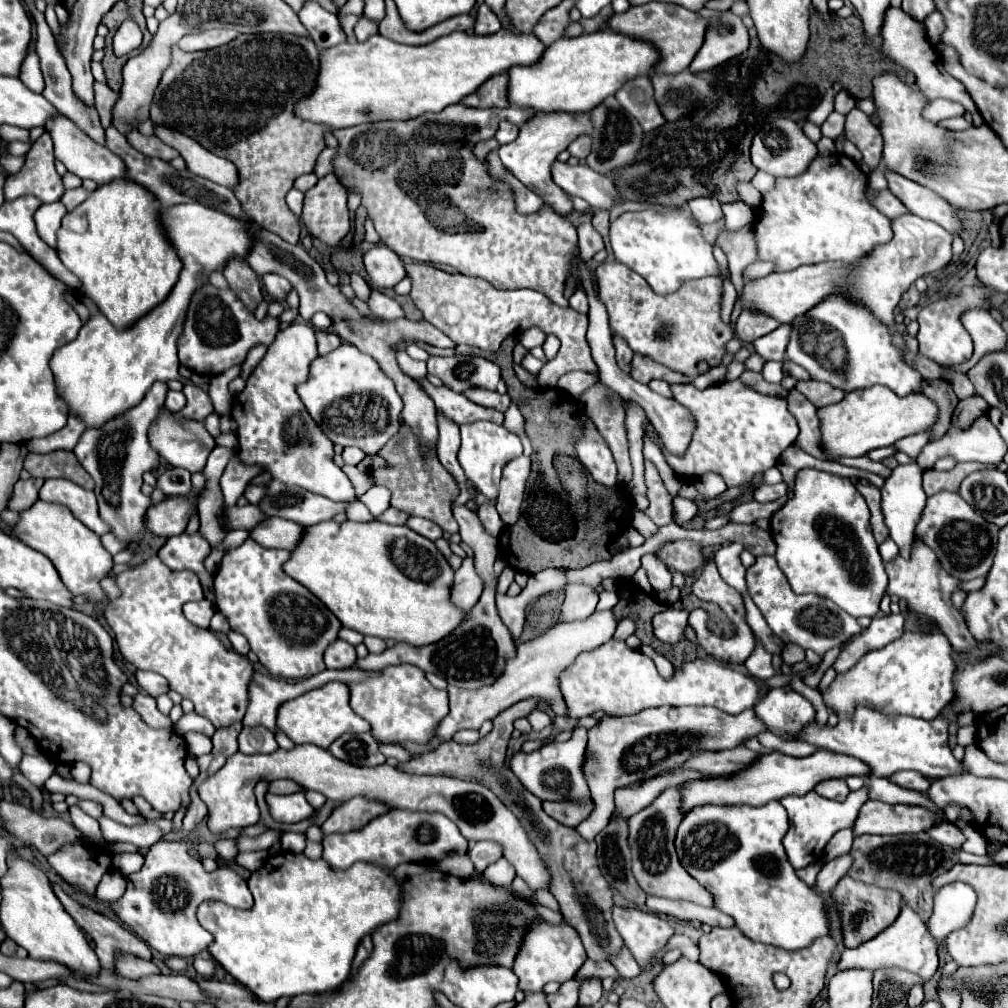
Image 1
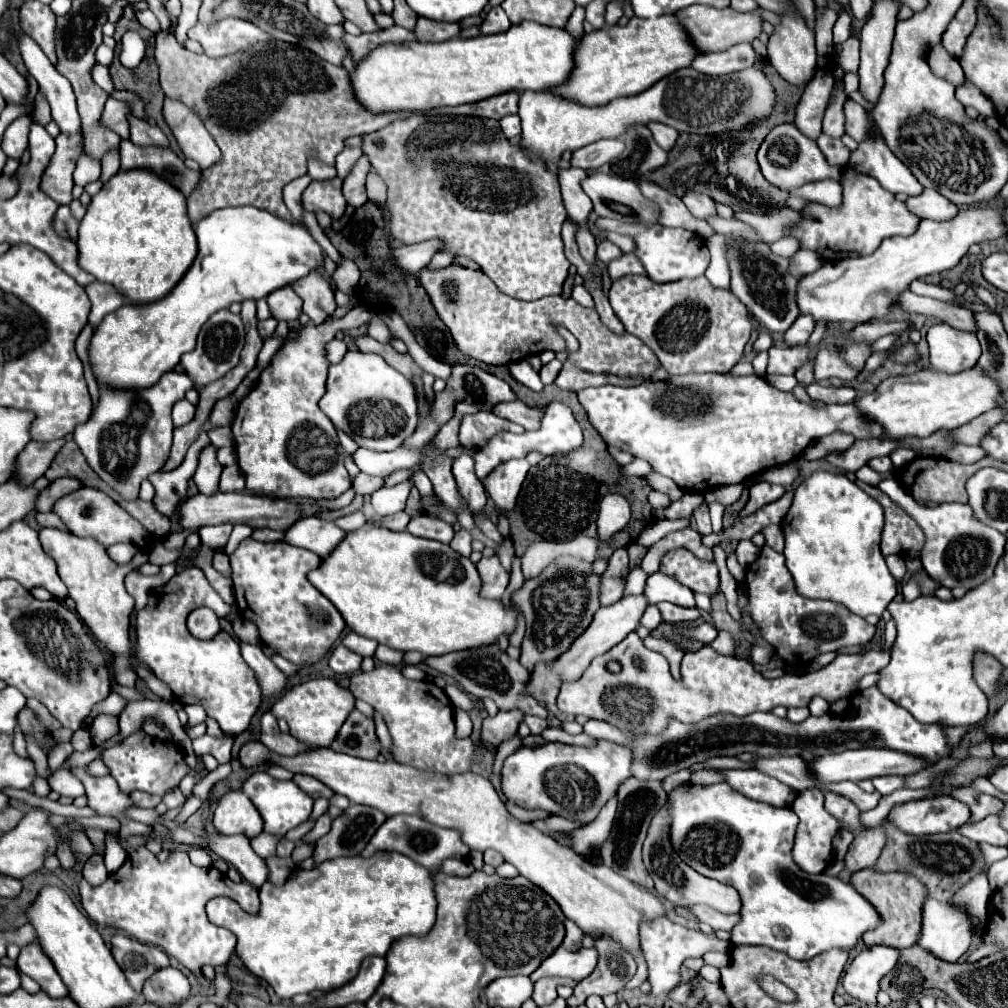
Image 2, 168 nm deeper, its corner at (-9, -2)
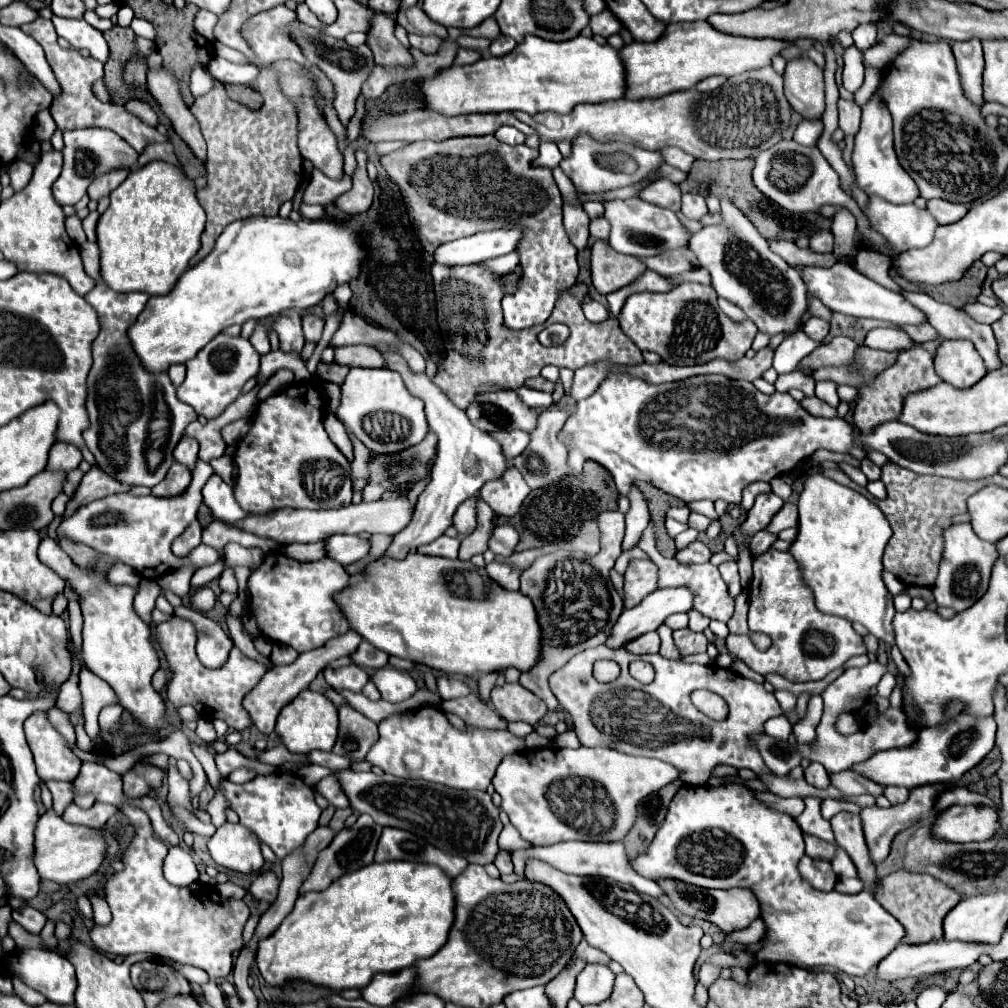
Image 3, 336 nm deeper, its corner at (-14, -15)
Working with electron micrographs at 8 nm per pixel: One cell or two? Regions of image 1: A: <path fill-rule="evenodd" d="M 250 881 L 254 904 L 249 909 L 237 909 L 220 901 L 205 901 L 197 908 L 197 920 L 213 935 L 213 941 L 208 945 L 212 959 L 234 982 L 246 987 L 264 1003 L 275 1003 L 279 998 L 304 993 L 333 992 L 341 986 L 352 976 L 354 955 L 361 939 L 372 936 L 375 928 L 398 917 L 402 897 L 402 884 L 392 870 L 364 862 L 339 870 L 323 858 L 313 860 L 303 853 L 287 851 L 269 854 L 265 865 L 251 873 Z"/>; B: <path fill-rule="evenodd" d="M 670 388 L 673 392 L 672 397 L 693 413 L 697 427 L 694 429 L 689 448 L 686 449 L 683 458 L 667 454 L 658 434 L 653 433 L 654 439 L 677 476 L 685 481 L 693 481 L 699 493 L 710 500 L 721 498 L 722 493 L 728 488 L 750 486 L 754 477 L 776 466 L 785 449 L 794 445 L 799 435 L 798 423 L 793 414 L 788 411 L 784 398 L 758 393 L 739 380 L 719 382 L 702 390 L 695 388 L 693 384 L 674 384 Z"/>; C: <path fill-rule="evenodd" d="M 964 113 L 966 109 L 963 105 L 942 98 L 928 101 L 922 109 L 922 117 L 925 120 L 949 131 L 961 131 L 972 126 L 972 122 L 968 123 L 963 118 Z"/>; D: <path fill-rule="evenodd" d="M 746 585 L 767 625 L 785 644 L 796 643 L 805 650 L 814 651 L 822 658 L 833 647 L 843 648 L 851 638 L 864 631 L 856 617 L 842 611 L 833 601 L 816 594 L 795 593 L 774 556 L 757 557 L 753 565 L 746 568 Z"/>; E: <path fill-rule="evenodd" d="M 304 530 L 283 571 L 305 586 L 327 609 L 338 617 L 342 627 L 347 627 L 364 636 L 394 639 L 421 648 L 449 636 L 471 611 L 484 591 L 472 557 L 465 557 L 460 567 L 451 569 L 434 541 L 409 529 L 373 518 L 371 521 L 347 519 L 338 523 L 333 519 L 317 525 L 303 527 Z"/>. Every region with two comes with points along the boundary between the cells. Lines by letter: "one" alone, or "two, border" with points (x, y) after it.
A: one
B: two, border (693, 481), (697, 476), (711, 471), (717, 473), (728, 487)
C: two, border (962, 116), (952, 116), (935, 123)
D: one
E: two, border (454, 570), (449, 601), (466, 613)

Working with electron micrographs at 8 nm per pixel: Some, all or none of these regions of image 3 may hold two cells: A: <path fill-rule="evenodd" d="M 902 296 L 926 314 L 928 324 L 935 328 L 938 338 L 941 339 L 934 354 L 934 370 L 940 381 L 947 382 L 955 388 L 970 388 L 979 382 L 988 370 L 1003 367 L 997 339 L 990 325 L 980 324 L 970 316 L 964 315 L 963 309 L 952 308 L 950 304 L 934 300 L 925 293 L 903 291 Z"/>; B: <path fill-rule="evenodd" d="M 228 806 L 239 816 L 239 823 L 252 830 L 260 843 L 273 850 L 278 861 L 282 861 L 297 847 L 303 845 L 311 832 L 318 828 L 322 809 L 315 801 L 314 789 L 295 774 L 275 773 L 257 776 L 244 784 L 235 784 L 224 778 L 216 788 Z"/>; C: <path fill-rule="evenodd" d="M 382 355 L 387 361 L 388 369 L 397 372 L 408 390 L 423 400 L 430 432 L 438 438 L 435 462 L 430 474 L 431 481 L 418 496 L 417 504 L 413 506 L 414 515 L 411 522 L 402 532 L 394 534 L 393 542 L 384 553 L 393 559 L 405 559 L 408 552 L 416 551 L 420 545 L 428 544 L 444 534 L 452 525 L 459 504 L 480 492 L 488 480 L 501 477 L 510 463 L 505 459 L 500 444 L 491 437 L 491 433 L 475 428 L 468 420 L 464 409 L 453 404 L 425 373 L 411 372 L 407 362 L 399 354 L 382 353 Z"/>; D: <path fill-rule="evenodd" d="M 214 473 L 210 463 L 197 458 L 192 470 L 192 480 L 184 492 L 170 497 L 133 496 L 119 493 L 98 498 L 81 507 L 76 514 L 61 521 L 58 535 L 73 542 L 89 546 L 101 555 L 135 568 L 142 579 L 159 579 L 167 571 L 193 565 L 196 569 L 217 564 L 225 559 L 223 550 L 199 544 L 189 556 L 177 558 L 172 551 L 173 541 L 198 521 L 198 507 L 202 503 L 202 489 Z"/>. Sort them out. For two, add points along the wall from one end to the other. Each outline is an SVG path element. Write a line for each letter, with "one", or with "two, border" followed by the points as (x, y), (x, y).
A: two, border (941, 339), (968, 339), (989, 369)
B: one
C: one
D: one

